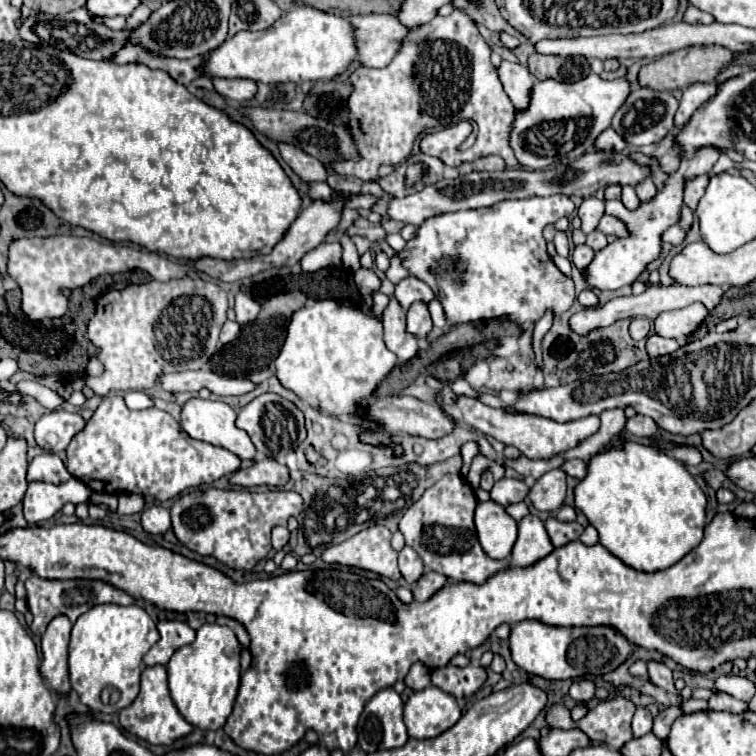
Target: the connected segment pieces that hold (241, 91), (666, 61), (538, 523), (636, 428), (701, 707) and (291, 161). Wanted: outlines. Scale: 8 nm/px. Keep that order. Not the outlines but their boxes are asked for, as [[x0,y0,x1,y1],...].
[[213,79,257,103],[637,45,733,91],[511,515,553,567],[625,415,659,437],[681,698,708,714],[279,143,327,181]]

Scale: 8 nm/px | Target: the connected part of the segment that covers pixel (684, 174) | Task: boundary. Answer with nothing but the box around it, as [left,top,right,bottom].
[583,147,721,291]

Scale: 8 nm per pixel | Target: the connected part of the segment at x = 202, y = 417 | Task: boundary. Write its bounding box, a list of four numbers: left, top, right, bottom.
[181,397,257,459]

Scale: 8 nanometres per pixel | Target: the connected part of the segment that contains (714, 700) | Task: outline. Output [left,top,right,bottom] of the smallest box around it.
[709,693,747,713]

